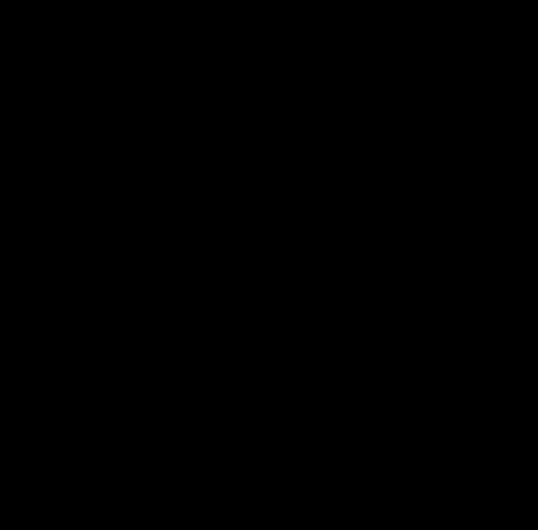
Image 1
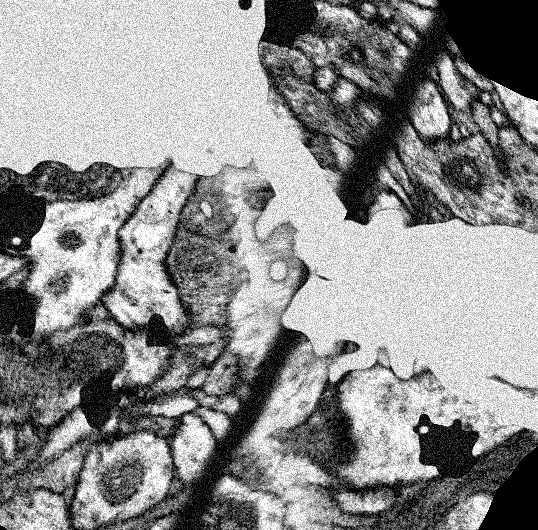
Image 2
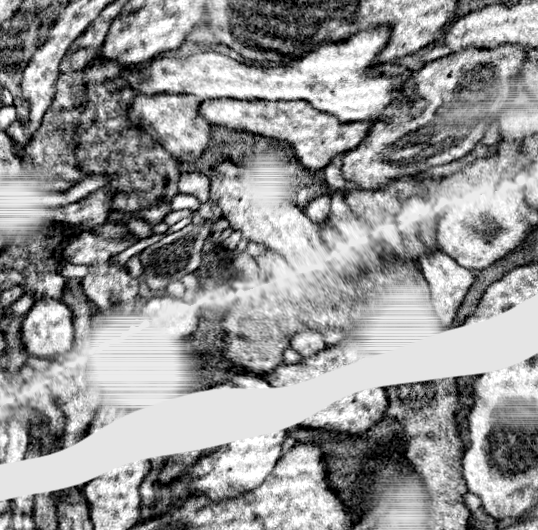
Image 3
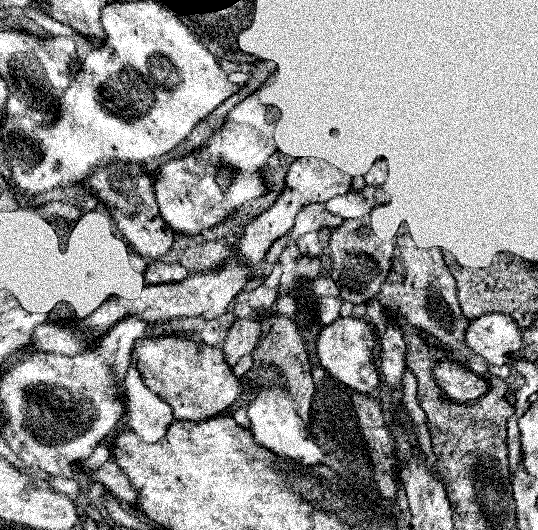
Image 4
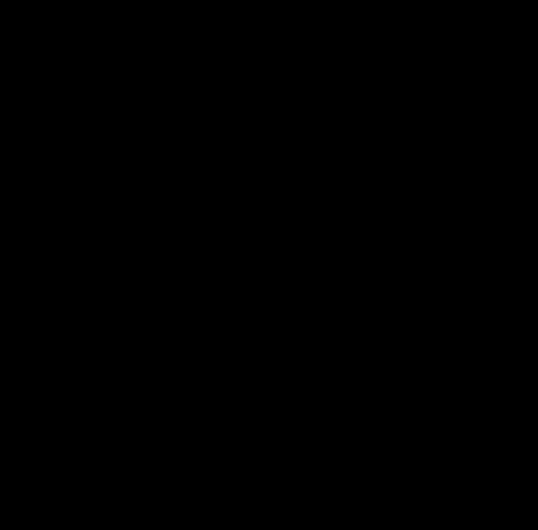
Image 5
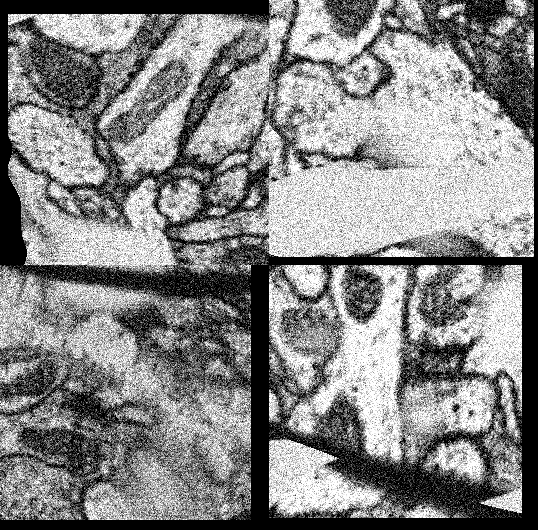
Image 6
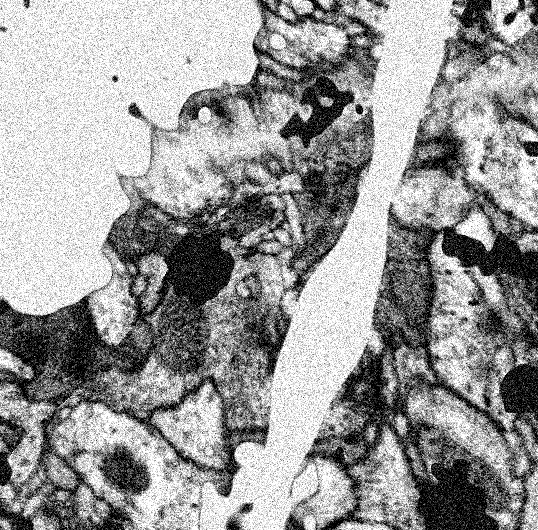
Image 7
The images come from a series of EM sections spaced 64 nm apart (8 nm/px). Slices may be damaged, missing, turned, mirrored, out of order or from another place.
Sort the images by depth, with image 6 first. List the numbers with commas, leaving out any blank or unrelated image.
6, 4, 2, 3, 7

